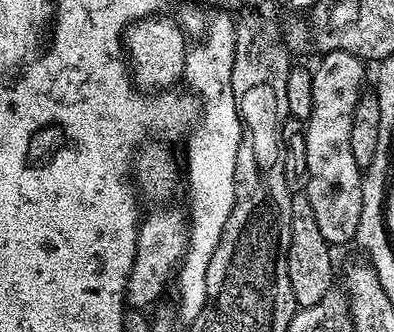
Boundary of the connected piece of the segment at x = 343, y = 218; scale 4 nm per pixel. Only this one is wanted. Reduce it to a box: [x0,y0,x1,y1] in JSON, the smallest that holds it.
[305,51,365,245]

